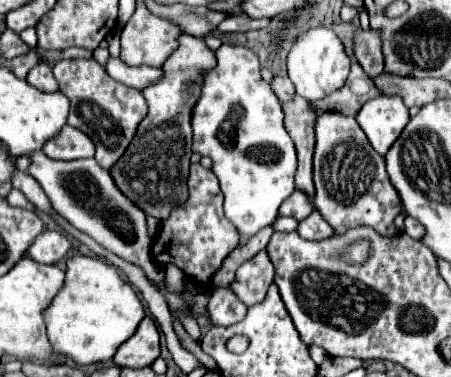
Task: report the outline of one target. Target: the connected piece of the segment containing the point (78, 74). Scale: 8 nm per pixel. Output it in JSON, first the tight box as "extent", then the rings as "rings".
{"extent":[53,60,147,170],"rings":[[[61,60],[53,66],[53,76],[59,84],[59,92],[71,100],[71,126],[79,128],[95,142],[95,160],[109,170],[123,156],[137,124],[145,118],[147,104],[143,94],[111,80],[105,68],[95,60]]]}

